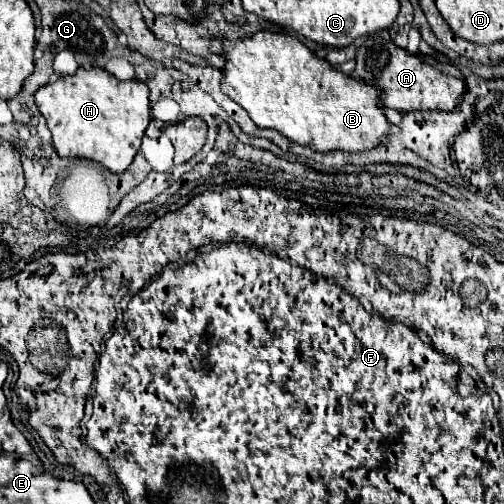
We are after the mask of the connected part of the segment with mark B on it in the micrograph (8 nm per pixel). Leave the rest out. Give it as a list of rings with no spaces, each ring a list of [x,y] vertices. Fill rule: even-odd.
[[[256,31],[256,33],[250,35],[250,37],[238,37],[236,41],[232,41],[232,39],[220,39],[220,43],[222,43],[222,53],[220,53],[220,55],[224,57],[220,89],[222,89],[222,93],[226,93],[232,101],[236,101],[236,103],[250,115],[250,119],[252,119],[258,127],[262,127],[262,129],[264,129],[264,127],[276,129],[276,131],[280,131],[284,137],[288,137],[290,141],[300,143],[300,145],[306,145],[306,147],[310,147],[310,149],[314,149],[314,151],[322,151],[322,153],[326,153],[326,151],[336,151],[336,149],[342,149],[342,151],[364,151],[364,149],[376,147],[376,145],[386,137],[386,133],[388,133],[388,129],[390,129],[390,123],[388,123],[388,119],[386,119],[384,113],[382,113],[380,91],[378,91],[376,87],[372,87],[372,85],[366,85],[366,83],[358,81],[356,77],[350,77],[350,75],[340,73],[340,71],[334,69],[326,59],[316,57],[316,55],[314,55],[304,43],[300,43],[296,37],[284,35],[284,33],[272,33],[272,31]]]

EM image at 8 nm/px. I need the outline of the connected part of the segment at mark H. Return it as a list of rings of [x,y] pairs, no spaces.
[[[80,67],[76,75],[58,77],[54,83],[48,83],[34,93],[36,105],[52,131],[58,155],[92,159],[112,173],[126,171],[140,149],[144,131],[150,123],[148,95],[148,87],[142,81],[120,81],[100,67]]]

